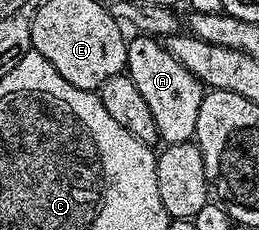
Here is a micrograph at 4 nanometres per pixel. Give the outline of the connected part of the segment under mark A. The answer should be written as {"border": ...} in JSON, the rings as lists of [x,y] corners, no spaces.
{"border":[[[142,33],[133,37],[128,39],[125,70],[129,78],[135,80],[135,88],[139,88],[144,102],[151,107],[158,139],[171,146],[194,141],[199,124],[199,104],[203,104],[207,87],[187,68],[183,68],[183,64],[179,64],[175,56],[171,56],[164,41]]]}

